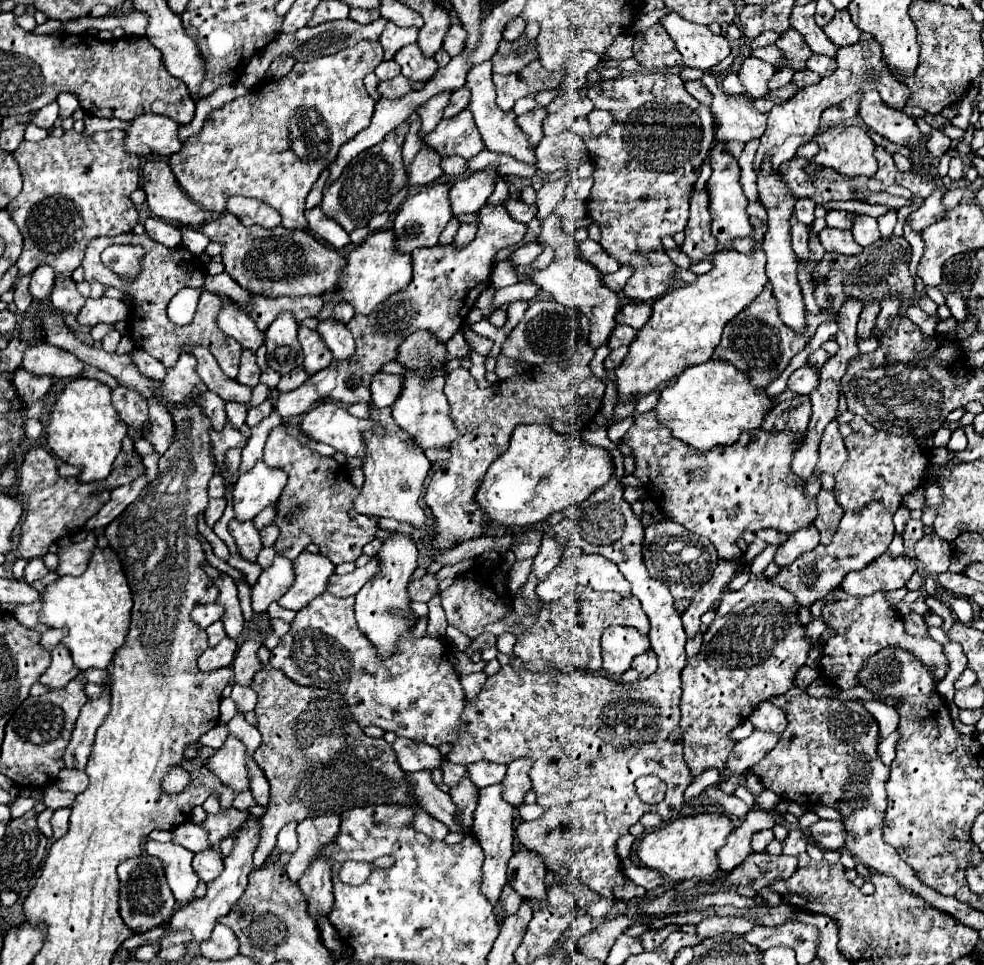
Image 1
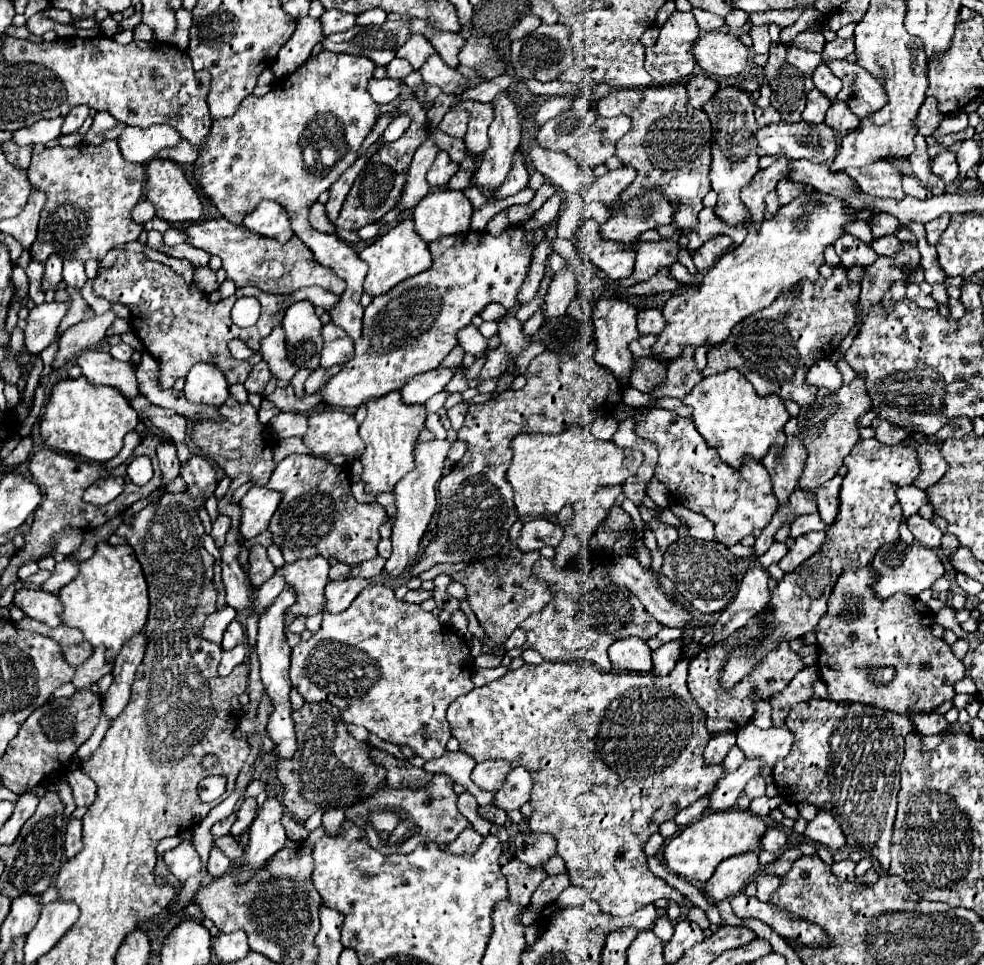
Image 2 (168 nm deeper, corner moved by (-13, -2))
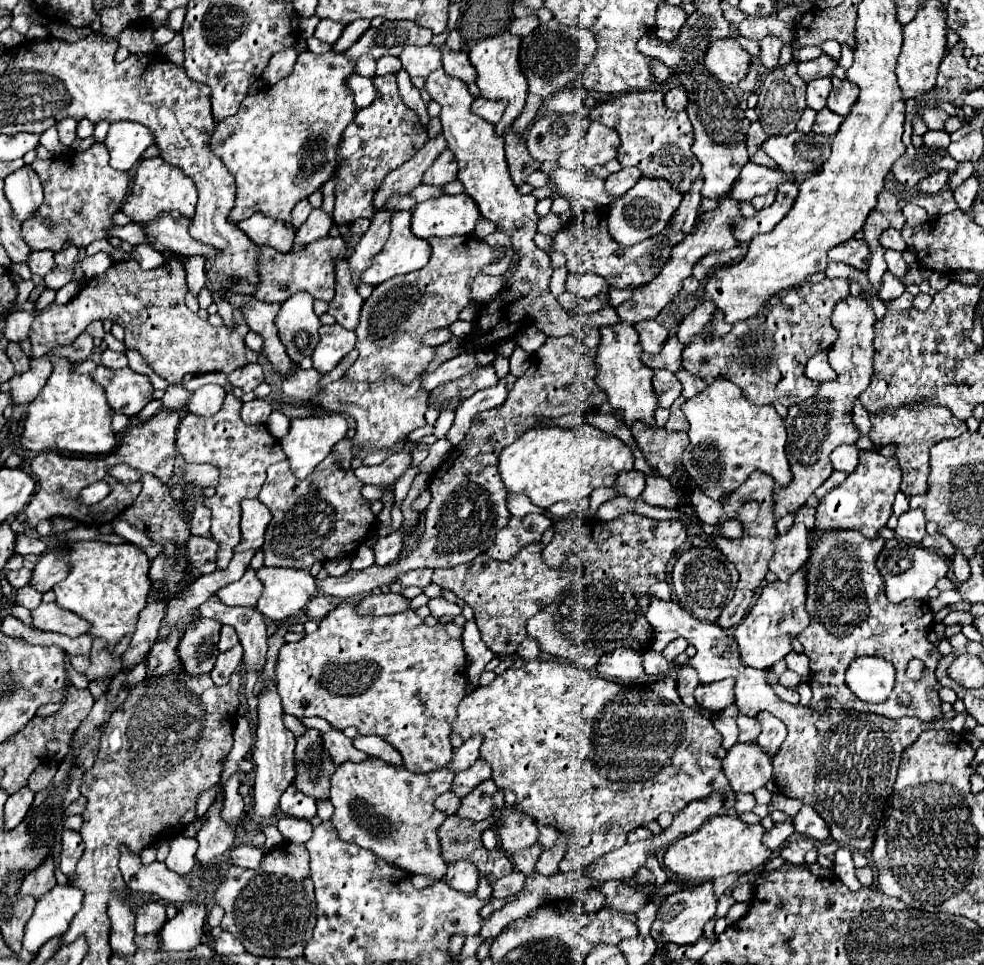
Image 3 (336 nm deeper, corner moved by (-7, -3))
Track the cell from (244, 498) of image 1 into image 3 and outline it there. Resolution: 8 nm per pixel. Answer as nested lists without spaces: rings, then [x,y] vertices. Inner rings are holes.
[[[243,499],[241,501],[241,543],[237,551],[259,549],[263,545],[265,527],[271,521],[269,509],[259,499]]]

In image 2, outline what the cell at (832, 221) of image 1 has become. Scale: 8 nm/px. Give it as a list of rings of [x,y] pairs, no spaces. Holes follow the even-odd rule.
[[[885,212],[873,216],[871,222],[869,222],[869,226],[871,226],[871,232],[873,232],[875,238],[887,236],[887,234],[897,234],[901,230],[901,222],[895,216],[885,214]]]

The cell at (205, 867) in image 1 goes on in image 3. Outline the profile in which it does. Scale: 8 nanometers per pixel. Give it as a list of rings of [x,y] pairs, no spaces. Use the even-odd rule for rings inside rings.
[[[213,803],[207,811],[209,821],[203,825],[203,829],[197,833],[199,849],[197,849],[197,861],[203,867],[211,867],[219,863],[221,855],[233,845],[235,829],[223,823],[221,819],[221,805]]]

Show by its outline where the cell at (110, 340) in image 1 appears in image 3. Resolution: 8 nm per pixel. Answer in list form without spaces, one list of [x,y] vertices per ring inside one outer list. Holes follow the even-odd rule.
[[[105,349],[103,355],[101,355],[101,363],[105,367],[115,367],[115,369],[123,369],[127,365],[127,357],[119,351],[111,351],[111,349]]]

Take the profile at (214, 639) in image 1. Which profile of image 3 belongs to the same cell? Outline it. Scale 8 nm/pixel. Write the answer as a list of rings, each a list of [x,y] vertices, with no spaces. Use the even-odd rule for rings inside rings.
[[[223,625],[221,627],[221,639],[219,639],[219,645],[217,645],[219,651],[227,651],[227,649],[231,649],[235,645],[239,645],[239,639],[237,639],[235,629],[229,627],[229,625]]]

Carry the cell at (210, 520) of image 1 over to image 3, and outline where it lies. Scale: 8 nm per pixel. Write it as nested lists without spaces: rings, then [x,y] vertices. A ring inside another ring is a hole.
[[[191,537],[189,539],[189,559],[197,563],[197,577],[203,573],[213,573],[217,569],[215,565],[215,553],[217,553],[217,541],[215,537]]]

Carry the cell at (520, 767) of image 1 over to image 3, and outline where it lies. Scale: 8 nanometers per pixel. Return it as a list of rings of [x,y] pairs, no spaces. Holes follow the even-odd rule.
[[[493,779],[477,785],[467,797],[463,797],[463,803],[457,811],[457,815],[469,817],[469,819],[487,819],[493,815],[495,811],[495,803],[493,803],[493,795],[499,787],[493,783]]]

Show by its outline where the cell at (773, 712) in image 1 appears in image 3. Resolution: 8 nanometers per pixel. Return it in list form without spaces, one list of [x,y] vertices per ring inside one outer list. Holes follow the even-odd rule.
[[[735,743],[725,757],[725,775],[737,793],[753,793],[771,779],[771,757],[757,743]]]

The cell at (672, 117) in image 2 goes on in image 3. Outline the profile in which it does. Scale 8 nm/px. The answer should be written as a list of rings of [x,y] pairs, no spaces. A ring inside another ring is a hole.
[[[631,91],[623,93],[613,101],[605,101],[593,107],[591,119],[599,121],[607,127],[613,127],[619,137],[619,153],[617,161],[621,165],[637,165],[645,177],[663,177],[679,193],[687,193],[691,183],[699,177],[701,163],[691,151],[695,133],[693,125],[687,117],[687,111],[671,111],[665,105],[665,97],[659,91]]]

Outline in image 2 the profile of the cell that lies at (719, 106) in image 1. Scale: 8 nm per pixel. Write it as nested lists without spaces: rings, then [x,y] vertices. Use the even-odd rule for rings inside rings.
[[[803,120],[799,124],[780,122],[759,128],[755,138],[769,156],[783,154],[791,160],[805,158],[811,162],[829,162],[835,158],[837,152],[833,131],[825,126],[824,122],[820,124],[809,124]]]

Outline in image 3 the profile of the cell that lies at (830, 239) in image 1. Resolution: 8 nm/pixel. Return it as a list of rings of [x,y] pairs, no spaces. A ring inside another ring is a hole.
[[[849,239],[837,247],[829,249],[829,261],[841,261],[847,265],[853,265],[861,271],[869,267],[869,247],[863,239]]]

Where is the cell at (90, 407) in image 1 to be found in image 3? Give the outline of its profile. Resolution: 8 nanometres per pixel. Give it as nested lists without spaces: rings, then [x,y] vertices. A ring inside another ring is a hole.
[[[53,359],[53,373],[47,379],[41,395],[31,401],[27,419],[23,425],[21,445],[29,451],[71,451],[83,455],[107,455],[117,447],[117,435],[111,427],[113,409],[105,397],[105,391],[89,379],[69,371],[71,361]]]

